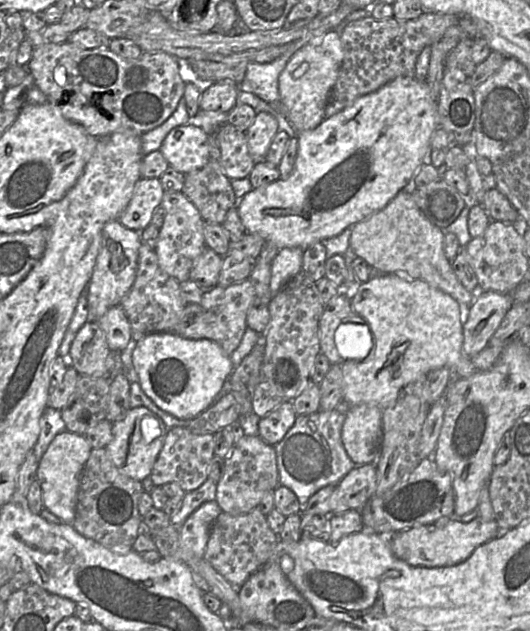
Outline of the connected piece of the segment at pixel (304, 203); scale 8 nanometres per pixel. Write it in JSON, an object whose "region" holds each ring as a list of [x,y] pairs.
{"region":[[[399,76],[376,91],[358,97],[340,112],[324,118],[316,128],[297,131],[299,145],[292,173],[286,179],[279,178],[265,186],[254,188],[243,196],[236,205],[240,220],[248,233],[261,235],[266,242],[274,243],[278,249],[299,247],[305,250],[315,242],[321,242],[324,239],[337,236],[346,228],[352,227],[354,224],[383,209],[402,189],[411,187],[417,170],[428,158],[431,150],[430,141],[438,127],[438,103],[432,98],[426,81],[420,81],[414,76]]]}

